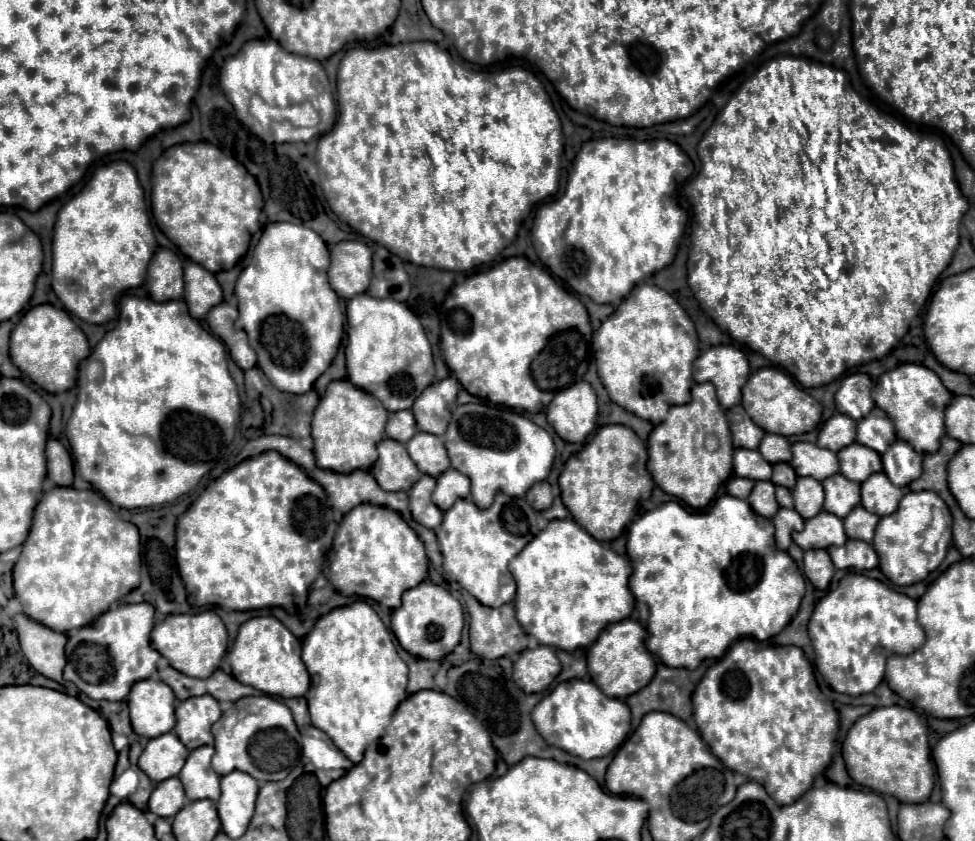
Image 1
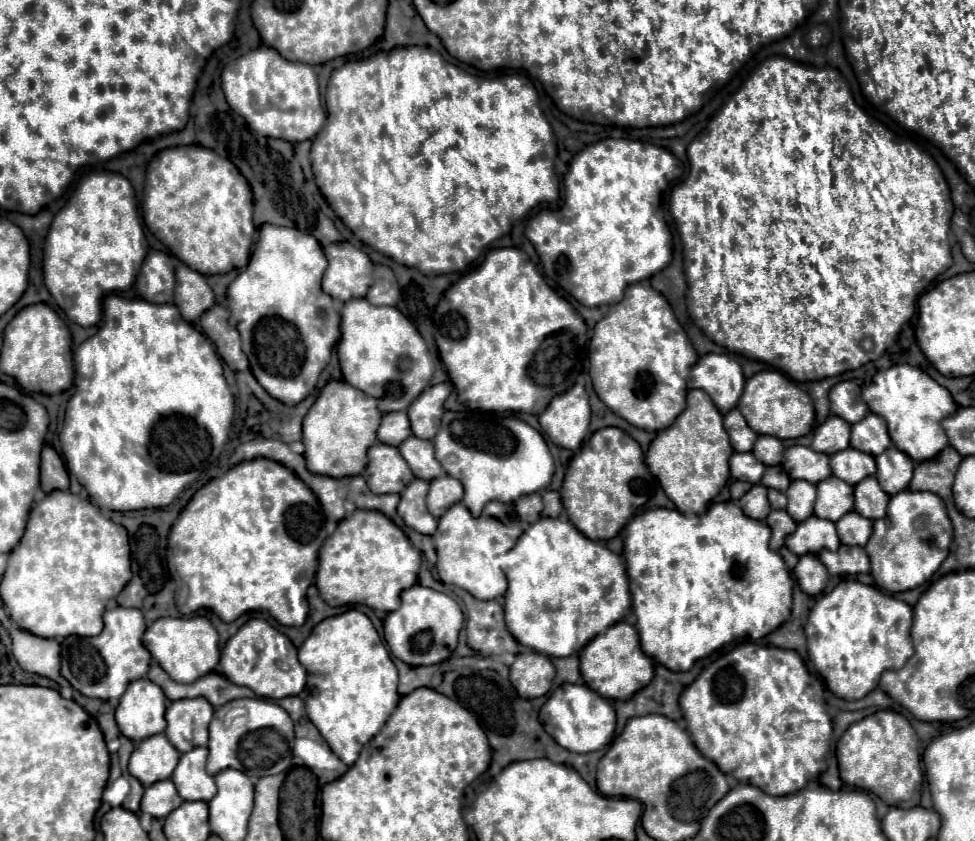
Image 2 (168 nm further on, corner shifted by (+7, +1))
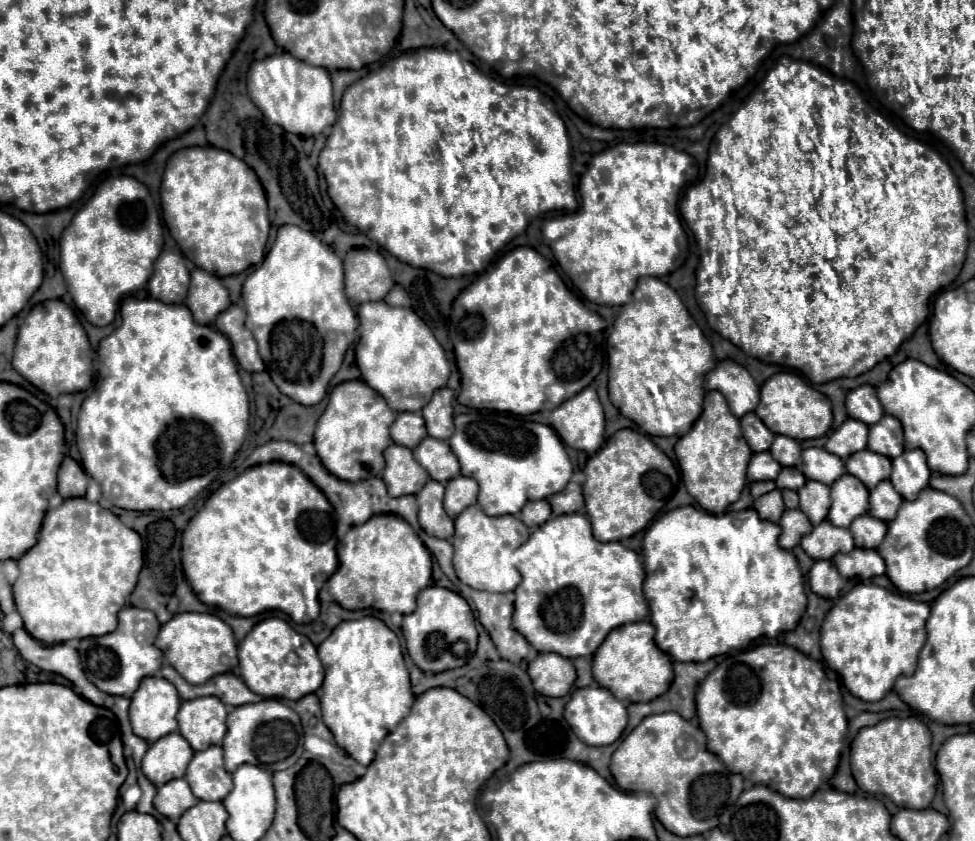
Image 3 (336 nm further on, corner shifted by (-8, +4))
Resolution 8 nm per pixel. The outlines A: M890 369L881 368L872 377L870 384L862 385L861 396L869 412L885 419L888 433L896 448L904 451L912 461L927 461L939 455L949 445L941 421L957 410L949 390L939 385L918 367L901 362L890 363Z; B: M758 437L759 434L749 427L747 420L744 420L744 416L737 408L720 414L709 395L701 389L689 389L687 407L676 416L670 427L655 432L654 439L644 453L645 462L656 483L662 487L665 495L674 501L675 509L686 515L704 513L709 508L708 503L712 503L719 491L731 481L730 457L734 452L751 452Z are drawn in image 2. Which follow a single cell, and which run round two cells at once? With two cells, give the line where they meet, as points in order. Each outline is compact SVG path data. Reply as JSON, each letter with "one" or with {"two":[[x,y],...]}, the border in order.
{"A":"one","B":{"two":[[723,414],[722,425],[727,433],[730,445],[735,451]]}}

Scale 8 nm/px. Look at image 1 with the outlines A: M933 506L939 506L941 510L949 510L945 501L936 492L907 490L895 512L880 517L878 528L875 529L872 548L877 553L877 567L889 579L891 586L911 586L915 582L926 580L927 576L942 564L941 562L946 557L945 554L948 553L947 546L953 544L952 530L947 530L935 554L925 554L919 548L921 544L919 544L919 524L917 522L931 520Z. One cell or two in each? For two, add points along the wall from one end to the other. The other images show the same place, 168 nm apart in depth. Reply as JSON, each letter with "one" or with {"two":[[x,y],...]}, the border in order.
{"A":"one"}

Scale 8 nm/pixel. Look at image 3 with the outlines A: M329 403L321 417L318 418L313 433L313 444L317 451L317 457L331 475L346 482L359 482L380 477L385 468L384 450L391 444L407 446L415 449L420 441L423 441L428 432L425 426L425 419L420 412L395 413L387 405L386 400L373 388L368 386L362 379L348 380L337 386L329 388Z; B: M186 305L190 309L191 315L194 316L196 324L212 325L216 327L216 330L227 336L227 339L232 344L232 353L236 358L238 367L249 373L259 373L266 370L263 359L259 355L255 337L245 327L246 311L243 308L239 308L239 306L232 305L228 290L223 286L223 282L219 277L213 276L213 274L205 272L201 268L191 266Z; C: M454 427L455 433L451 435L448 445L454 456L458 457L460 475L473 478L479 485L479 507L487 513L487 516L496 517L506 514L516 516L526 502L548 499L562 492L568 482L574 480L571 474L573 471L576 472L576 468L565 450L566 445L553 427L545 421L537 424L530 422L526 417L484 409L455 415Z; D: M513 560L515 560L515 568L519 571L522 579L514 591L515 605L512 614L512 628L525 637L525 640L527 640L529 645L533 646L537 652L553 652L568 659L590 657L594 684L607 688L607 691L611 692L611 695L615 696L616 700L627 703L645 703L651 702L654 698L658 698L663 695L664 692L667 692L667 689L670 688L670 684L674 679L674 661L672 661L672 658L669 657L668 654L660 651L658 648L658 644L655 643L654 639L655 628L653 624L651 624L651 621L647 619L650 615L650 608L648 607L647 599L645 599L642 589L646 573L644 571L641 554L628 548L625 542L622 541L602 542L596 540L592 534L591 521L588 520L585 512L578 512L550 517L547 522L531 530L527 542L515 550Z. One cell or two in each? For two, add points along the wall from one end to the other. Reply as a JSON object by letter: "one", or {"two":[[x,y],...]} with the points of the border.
{"A":{"two":[[396,413],[394,420],[388,427],[389,435],[394,442]]},"B":{"two":[[231,305],[223,309],[216,316],[213,325]]},"C":"one","D":{"two":[[647,619],[635,620],[631,623],[615,627],[590,657]]}}

